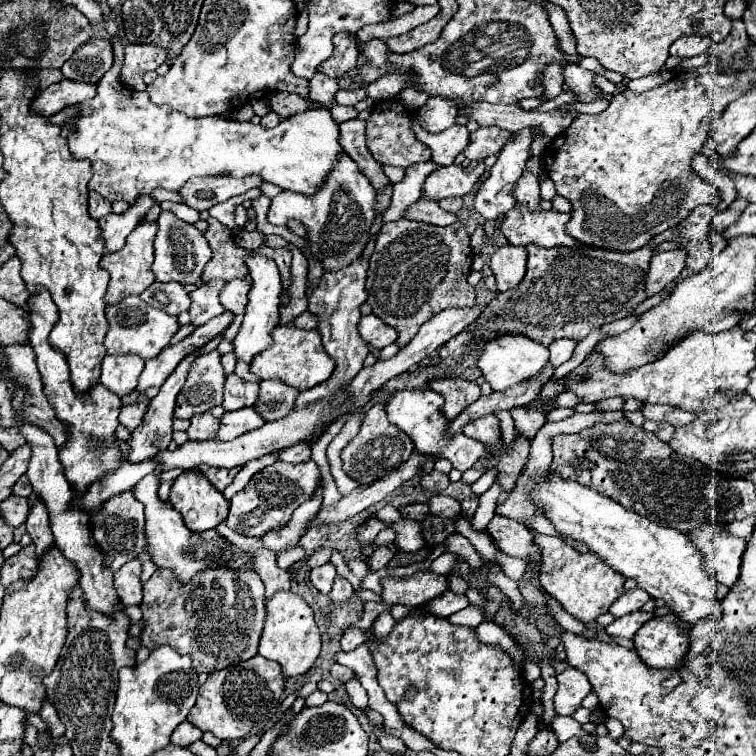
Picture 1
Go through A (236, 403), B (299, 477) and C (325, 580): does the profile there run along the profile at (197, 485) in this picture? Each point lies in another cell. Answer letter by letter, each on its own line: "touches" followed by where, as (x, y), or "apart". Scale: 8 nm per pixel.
A: apart
B: touches (229, 510)
C: apart

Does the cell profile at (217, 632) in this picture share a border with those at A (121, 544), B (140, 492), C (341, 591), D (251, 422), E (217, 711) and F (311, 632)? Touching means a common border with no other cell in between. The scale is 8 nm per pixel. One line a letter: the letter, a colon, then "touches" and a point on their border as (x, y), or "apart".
A: apart
B: touches (201, 570)
C: apart
D: apart
E: touches (234, 664)
F: touches (262, 627)

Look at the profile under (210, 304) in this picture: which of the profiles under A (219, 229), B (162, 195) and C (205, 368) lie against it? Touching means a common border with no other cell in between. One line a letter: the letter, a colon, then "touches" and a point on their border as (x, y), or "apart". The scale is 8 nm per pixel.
A: touches (214, 278)
B: apart
C: apart

